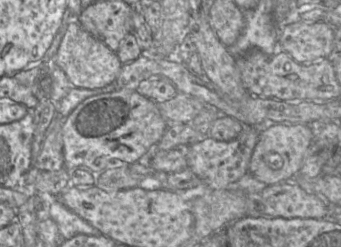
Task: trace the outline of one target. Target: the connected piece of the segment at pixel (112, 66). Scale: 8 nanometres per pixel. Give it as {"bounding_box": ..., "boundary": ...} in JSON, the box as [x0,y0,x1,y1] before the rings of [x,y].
{"bounding_box":[54,20,122,89],"boundary":[[[77,20],[68,24],[54,55],[54,64],[64,71],[73,87],[86,89],[101,88],[110,84],[116,79],[122,66],[117,53],[84,30]]]}

